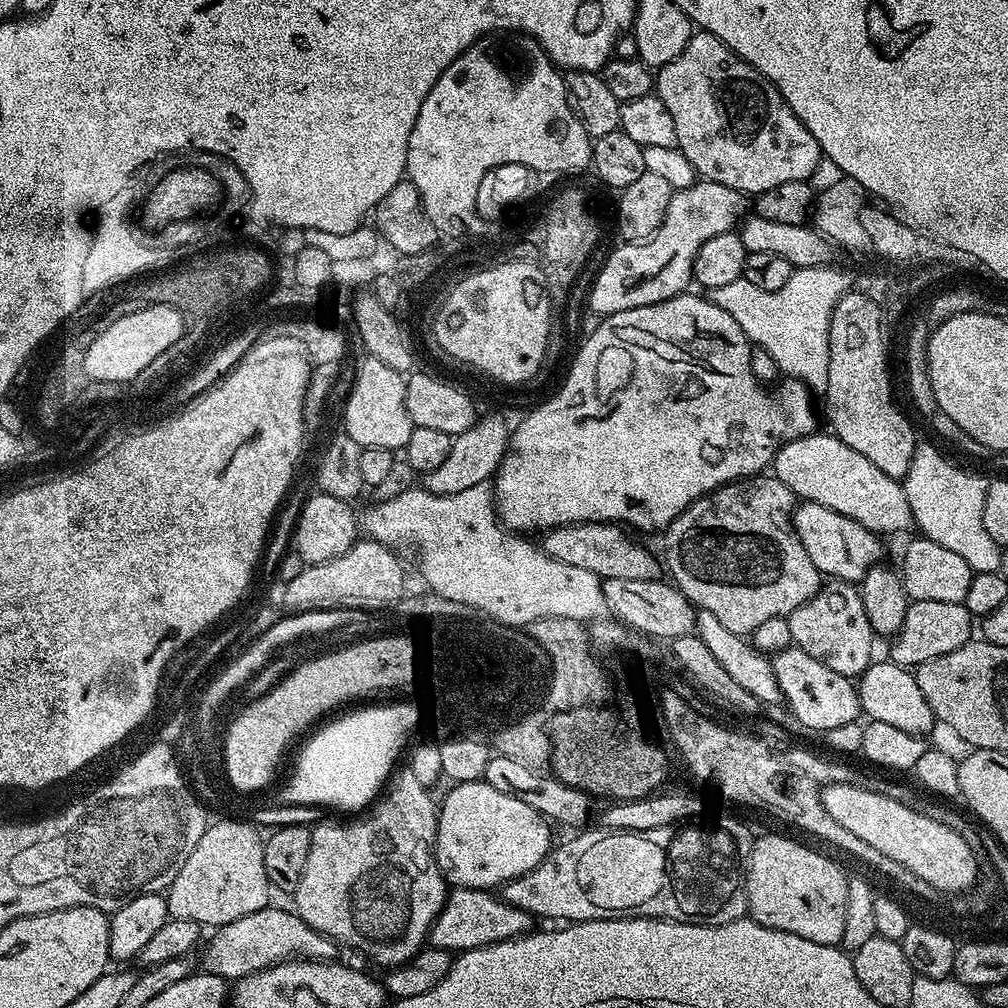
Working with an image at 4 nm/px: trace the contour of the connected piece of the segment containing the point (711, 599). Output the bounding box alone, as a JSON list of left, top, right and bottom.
[662,474,822,637]

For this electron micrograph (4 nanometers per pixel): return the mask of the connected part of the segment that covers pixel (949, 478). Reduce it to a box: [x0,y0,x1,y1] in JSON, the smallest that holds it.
[902,442,1002,573]

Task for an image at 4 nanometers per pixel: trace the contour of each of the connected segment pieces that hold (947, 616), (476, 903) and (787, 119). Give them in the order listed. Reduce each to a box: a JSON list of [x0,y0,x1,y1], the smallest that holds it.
[[891,600,973,670],[427,887,534,954],[654,31,822,194]]

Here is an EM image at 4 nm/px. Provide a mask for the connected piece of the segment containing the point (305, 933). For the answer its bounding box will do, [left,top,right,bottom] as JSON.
[203,906,338,982]

